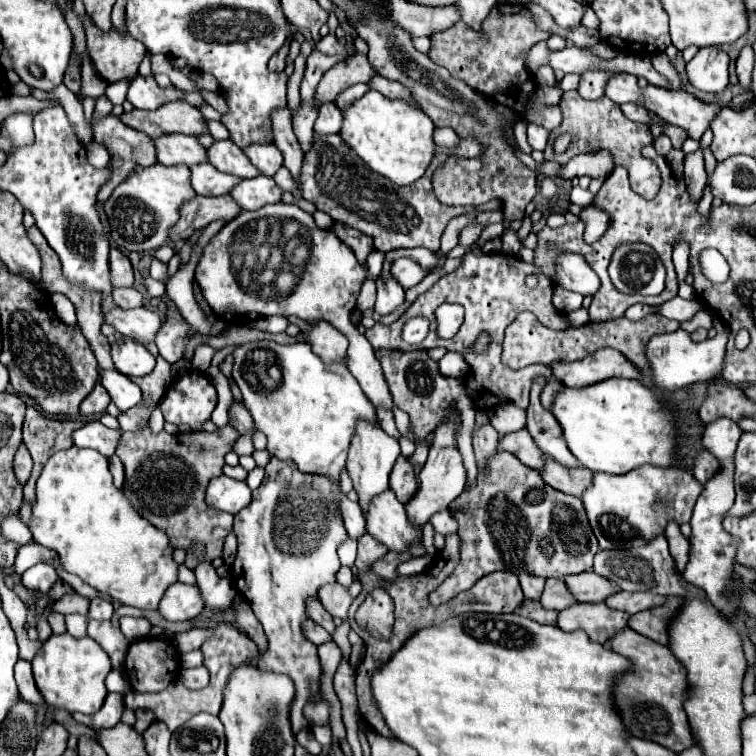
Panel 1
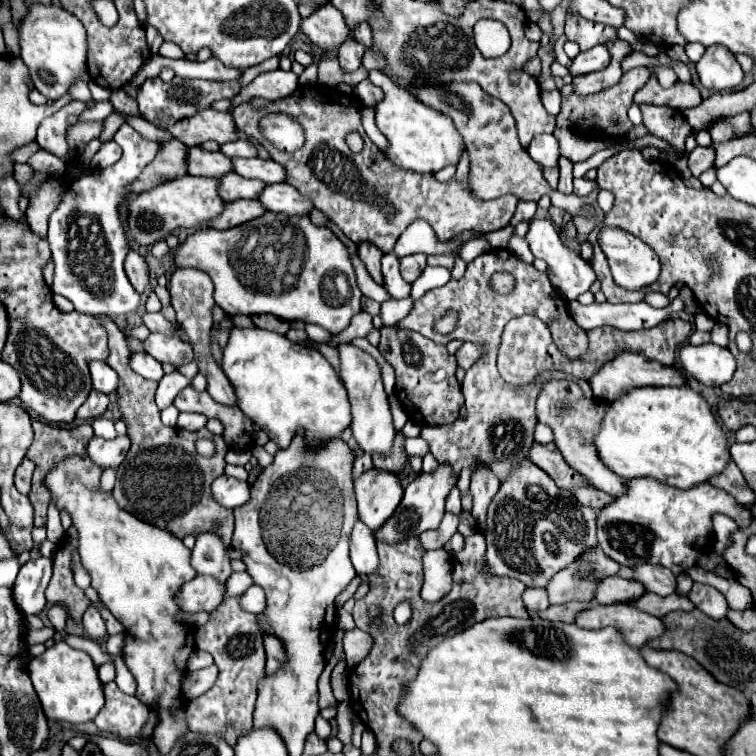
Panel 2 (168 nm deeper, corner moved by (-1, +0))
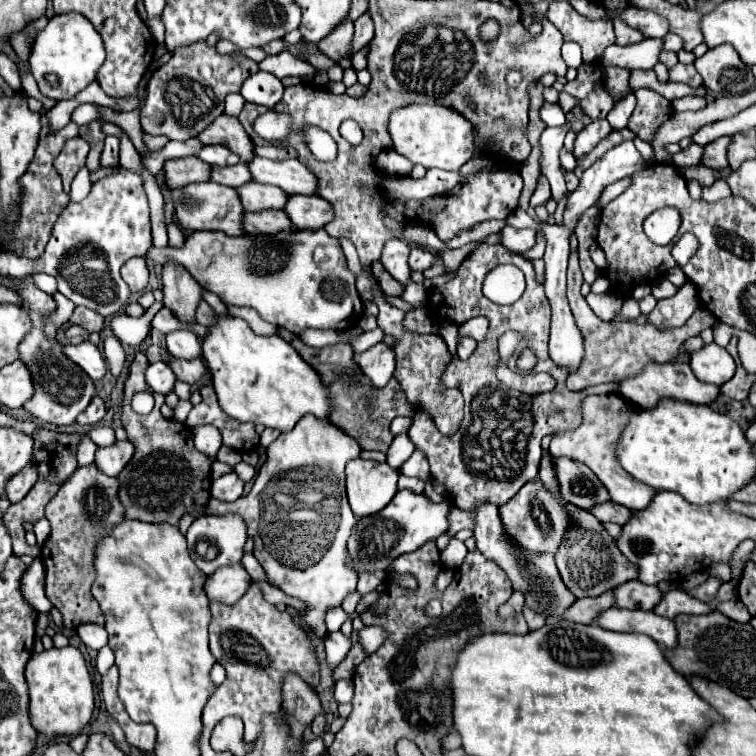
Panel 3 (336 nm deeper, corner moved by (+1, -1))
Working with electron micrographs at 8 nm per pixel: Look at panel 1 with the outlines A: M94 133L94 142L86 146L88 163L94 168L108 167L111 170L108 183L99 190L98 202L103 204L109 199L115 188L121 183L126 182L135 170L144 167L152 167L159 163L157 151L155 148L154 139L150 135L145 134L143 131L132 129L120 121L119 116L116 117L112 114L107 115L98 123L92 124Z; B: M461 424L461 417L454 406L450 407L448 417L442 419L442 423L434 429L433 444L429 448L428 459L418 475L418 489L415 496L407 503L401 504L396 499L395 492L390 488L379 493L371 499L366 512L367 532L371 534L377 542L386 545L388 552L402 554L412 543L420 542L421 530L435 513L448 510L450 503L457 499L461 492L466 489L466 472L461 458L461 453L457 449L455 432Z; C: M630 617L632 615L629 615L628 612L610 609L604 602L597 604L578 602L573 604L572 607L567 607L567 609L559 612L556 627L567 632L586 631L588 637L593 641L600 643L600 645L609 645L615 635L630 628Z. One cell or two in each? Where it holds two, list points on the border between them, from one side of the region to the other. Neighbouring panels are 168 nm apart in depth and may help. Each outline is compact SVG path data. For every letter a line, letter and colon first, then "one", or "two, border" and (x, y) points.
A: two, border (94, 142), (101, 142), (110, 153), (111, 160), (108, 167)
B: two, border (404, 504), (408, 520), (420, 527)
C: one

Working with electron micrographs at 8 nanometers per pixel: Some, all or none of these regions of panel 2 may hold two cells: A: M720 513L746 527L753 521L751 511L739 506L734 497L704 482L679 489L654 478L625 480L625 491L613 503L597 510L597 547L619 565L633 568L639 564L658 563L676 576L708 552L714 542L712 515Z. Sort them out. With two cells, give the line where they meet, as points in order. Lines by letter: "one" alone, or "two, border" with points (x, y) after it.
A: one

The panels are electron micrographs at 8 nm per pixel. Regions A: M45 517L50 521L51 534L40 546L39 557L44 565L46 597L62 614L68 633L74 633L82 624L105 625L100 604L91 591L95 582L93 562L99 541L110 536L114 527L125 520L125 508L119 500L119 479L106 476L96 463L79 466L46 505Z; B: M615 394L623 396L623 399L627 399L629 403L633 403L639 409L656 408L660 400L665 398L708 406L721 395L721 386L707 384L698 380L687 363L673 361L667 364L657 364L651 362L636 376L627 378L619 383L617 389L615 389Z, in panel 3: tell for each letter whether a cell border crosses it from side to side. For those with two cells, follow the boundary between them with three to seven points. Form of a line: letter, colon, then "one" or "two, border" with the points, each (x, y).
A: one
B: one

